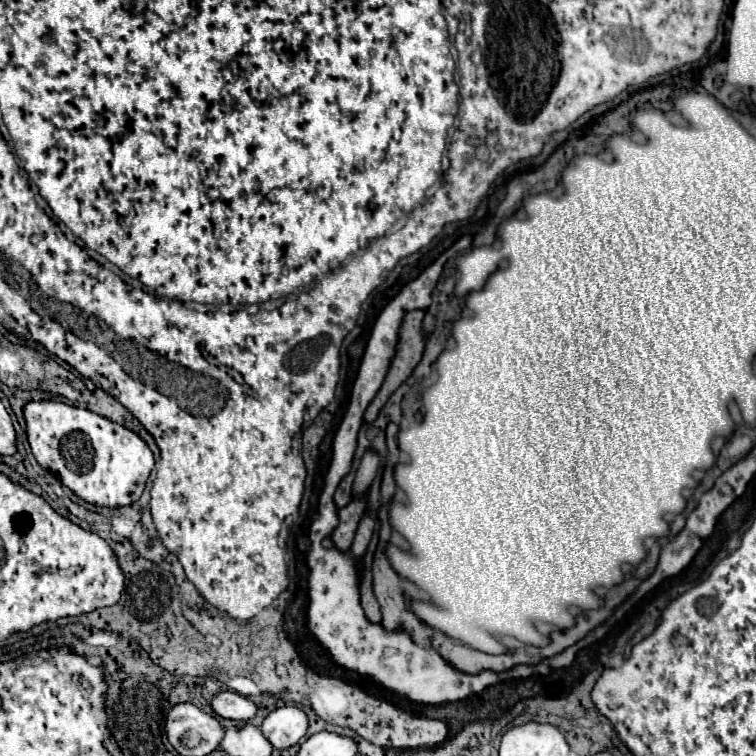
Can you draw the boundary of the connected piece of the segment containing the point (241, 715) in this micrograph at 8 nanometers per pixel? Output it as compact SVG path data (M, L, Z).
M220 692L210 700L210 706L214 710L214 714L218 714L220 718L228 718L228 720L242 720L248 722L254 714L256 714L256 704L250 702L248 698L236 694L236 692Z

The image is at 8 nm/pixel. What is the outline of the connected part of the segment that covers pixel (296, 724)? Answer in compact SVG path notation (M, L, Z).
M282 706L272 710L264 722L260 724L262 736L276 748L284 750L294 744L298 744L306 730L308 730L308 718L298 706Z

